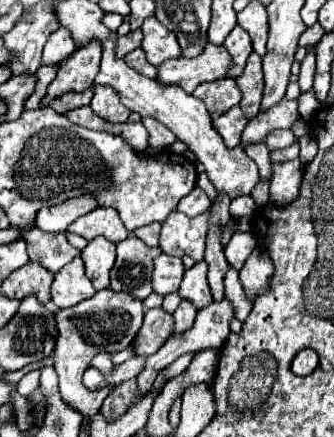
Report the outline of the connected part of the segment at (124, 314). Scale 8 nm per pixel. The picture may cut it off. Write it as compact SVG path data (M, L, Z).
M100 290L92 298L76 306L58 310L54 316L56 316L58 338L56 338L56 348L50 358L54 360L54 370L60 376L60 396L64 404L68 404L70 408L74 408L76 412L84 416L97 414L100 404L115 386L101 389L100 392L92 392L84 388L82 384L84 370L74 368L74 356L90 356L90 350L100 350L100 344L130 344L136 338L136 332L142 328L144 306L138 298L130 296L128 292Z

